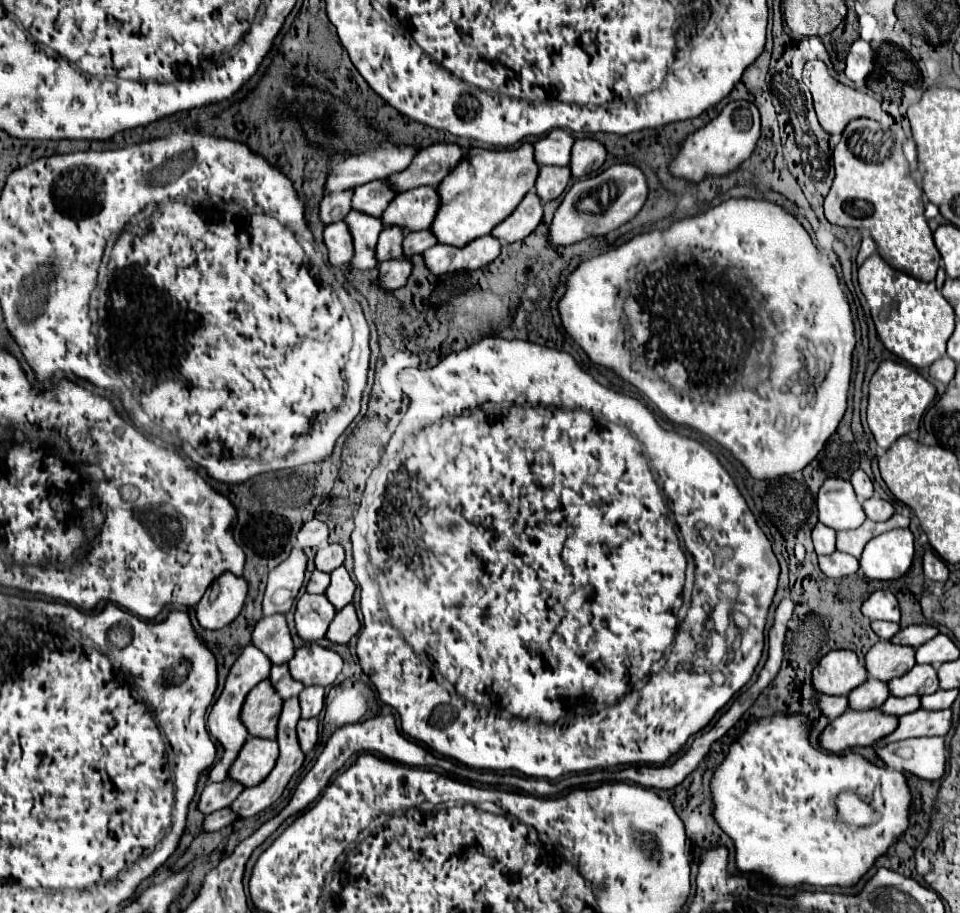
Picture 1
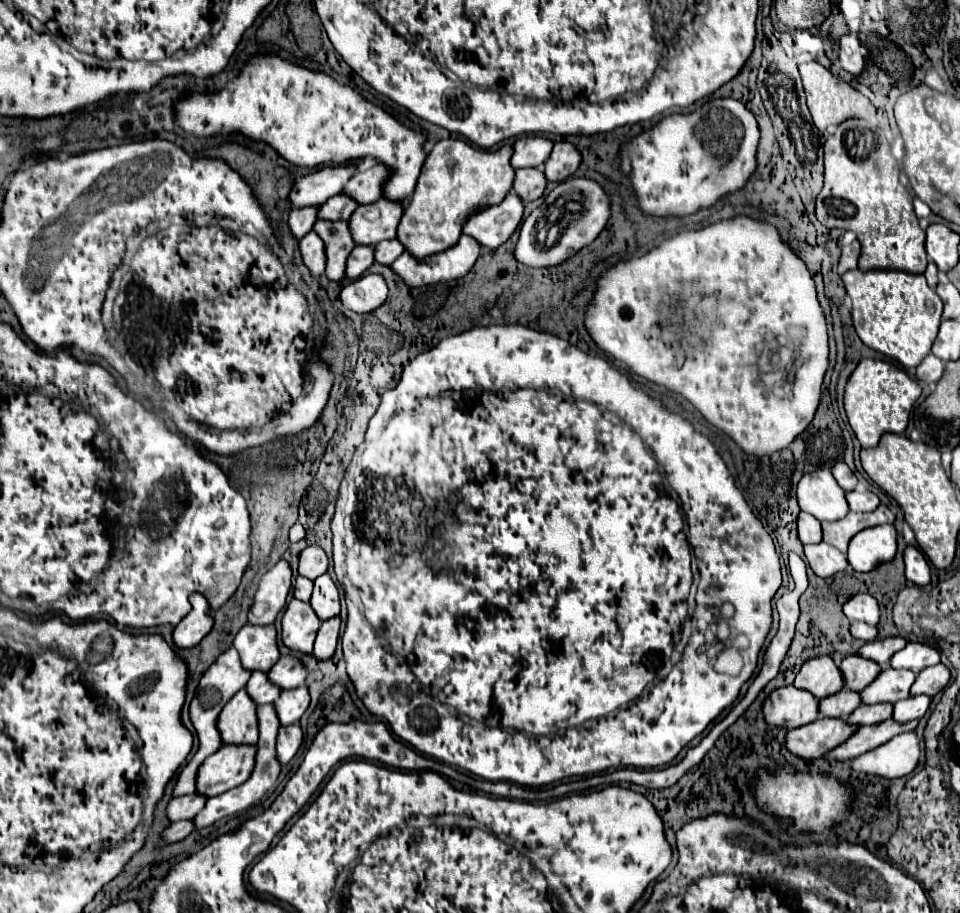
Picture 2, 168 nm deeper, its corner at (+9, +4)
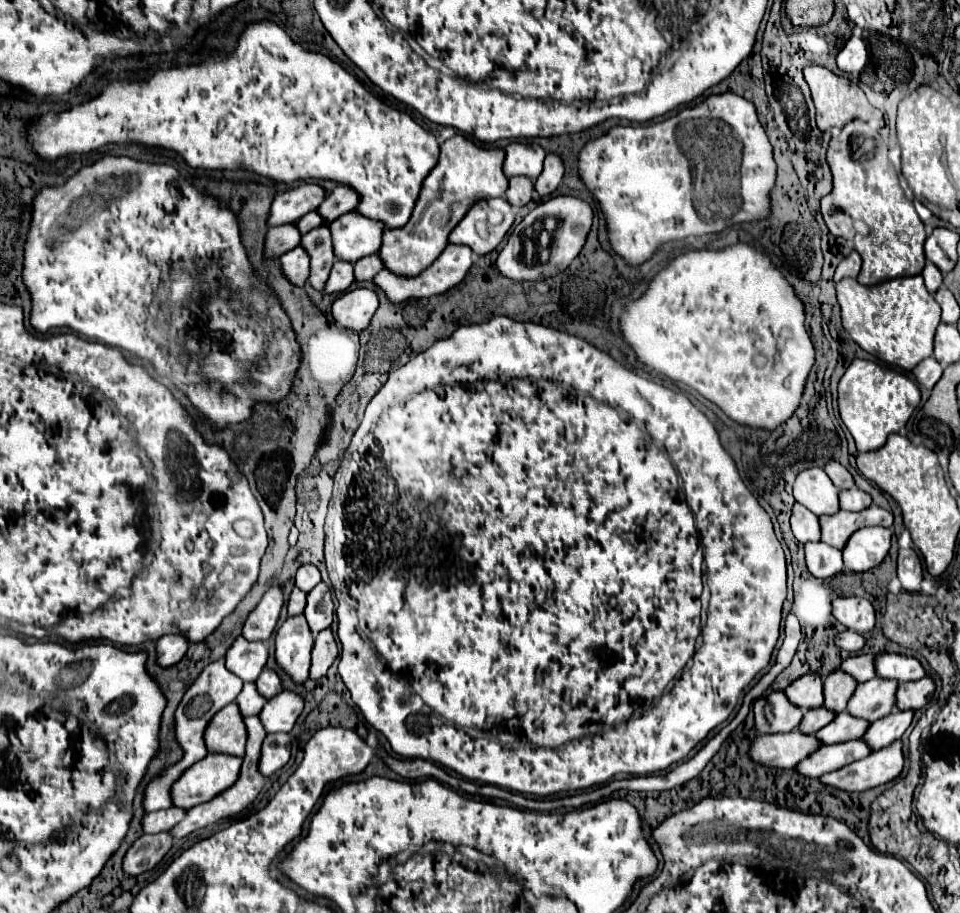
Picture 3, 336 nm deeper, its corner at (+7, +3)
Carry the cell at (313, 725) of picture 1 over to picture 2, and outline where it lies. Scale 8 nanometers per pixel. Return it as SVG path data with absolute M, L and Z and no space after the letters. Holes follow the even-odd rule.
M297 723L291 725L291 727L281 727L279 729L275 751L277 751L277 759L279 759L281 765L287 765L293 759L301 741L303 741L303 731Z

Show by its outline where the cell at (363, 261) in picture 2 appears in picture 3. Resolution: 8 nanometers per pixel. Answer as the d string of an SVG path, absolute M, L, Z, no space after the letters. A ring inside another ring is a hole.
M337 260L333 270L331 270L331 276L325 284L325 292L345 292L353 282L355 282L353 264Z

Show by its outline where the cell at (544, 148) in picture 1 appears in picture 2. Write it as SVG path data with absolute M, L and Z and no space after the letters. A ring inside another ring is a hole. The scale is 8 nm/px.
M521 137L513 143L511 165L515 169L543 167L543 163L547 161L551 149L553 149L553 143L545 137Z

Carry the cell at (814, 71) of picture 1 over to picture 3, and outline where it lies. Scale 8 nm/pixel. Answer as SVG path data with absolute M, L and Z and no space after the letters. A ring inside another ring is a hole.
M811 64L803 70L805 74L805 80L811 88L811 96L813 96L813 102L815 102L815 108L817 108L817 126L819 130L829 130L833 126L839 126L843 128L847 122L855 120L855 118L861 118L861 120L871 120L875 116L875 108L869 104L869 100L865 98L863 90L853 84L851 80L847 78L841 78L837 74L833 74L831 70L823 68L823 66L817 66L817 64Z

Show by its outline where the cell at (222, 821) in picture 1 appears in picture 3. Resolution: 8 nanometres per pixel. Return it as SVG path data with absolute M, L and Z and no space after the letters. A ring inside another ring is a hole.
M159 832L159 834L143 834L125 854L123 858L123 870L131 876L137 876L141 872L151 870L171 848L173 836L171 832Z

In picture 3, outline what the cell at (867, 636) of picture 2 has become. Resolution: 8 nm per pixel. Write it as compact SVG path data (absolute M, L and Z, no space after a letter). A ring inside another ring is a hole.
M845 630L835 636L835 644L849 652L859 652L865 646L865 636L859 632L853 632L853 630Z

